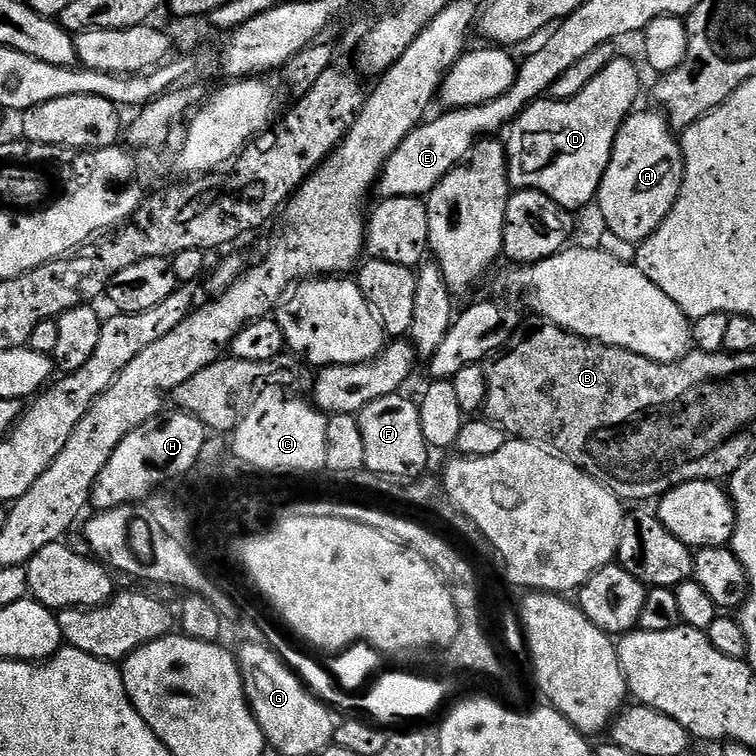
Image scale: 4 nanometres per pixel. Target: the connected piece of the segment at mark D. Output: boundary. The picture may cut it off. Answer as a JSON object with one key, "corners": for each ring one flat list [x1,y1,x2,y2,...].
{"corners":[[617,58,582,94,569,100,535,100,512,121,507,133,509,185,522,192,546,194,573,214,591,205,606,174,618,130,637,107,639,96,640,72,635,62]]}

